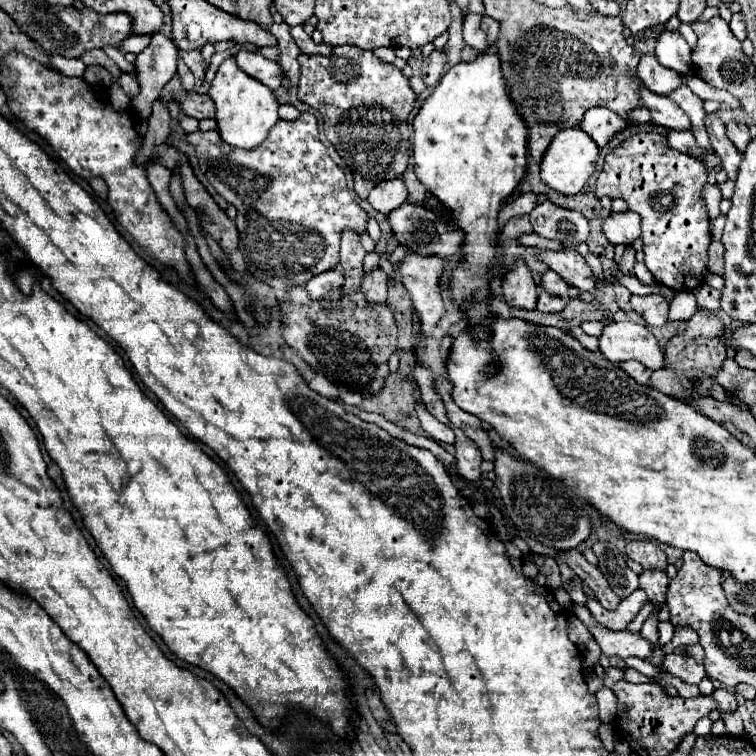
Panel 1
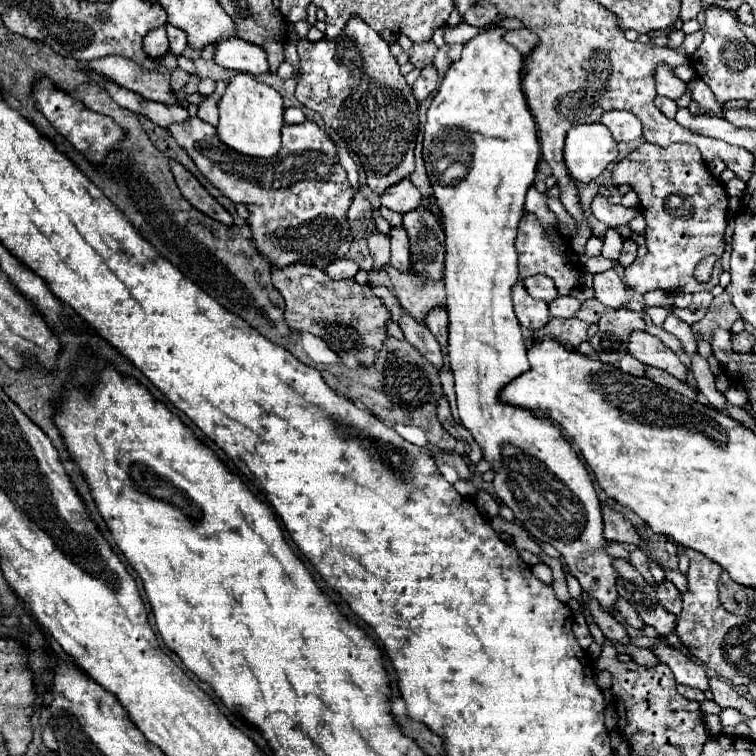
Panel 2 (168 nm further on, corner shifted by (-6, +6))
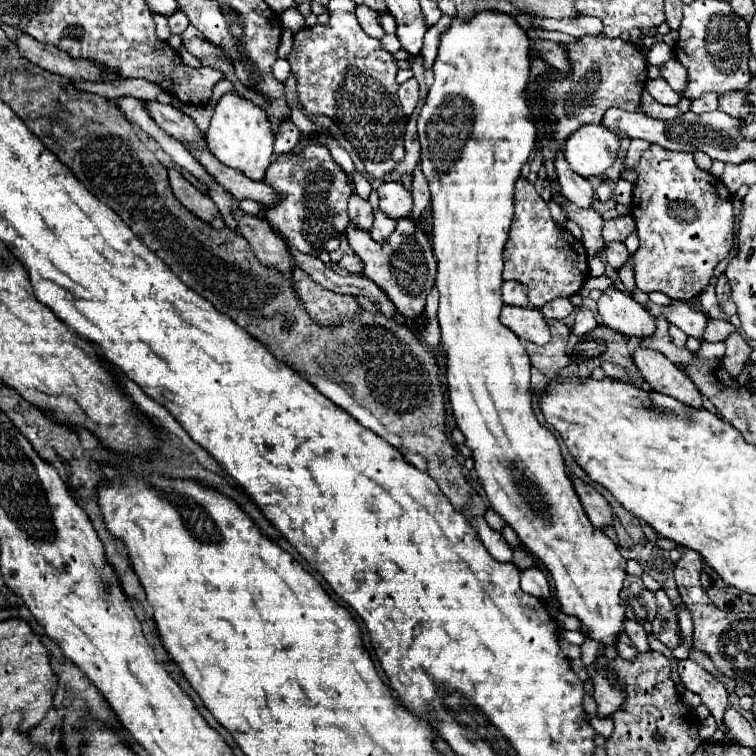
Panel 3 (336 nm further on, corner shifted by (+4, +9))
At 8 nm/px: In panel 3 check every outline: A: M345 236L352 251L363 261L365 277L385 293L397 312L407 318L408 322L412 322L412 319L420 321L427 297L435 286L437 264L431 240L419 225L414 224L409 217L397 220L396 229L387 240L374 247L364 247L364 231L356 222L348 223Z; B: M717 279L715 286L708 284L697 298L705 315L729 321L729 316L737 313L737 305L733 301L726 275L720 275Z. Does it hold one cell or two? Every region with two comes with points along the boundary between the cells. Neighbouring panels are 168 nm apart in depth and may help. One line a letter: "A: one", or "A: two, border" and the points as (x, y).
A: one
B: two, border (715, 286), (716, 300), (728, 316)

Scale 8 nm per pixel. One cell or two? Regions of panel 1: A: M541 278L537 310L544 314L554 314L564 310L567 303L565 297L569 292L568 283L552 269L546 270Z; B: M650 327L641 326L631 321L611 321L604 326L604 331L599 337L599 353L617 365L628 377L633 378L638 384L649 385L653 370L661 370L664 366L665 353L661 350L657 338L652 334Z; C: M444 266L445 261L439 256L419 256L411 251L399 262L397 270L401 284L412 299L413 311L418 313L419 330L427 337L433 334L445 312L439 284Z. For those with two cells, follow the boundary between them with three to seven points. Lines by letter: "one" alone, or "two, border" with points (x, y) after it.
A: two, border (540, 290), (542, 289), (552, 295), (564, 298)
B: two, border (616, 364), (619, 361), (636, 359), (651, 371)
C: one

